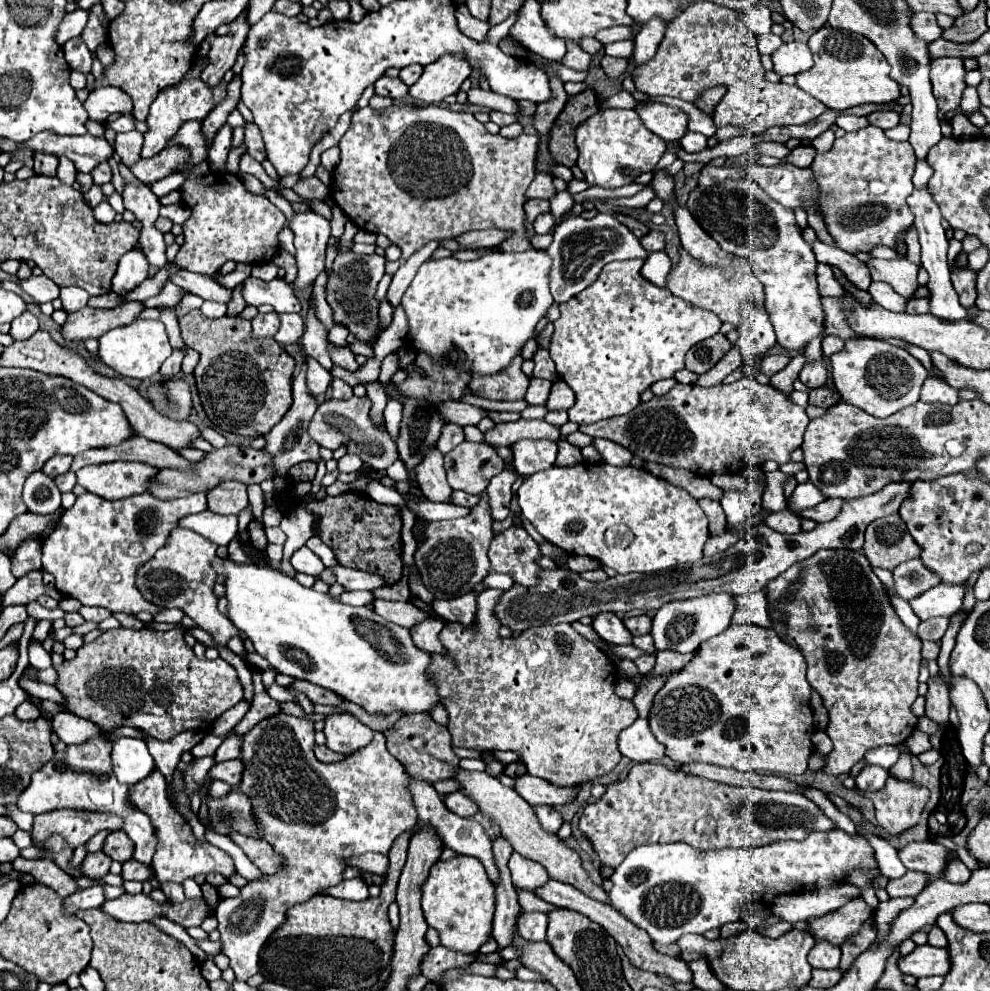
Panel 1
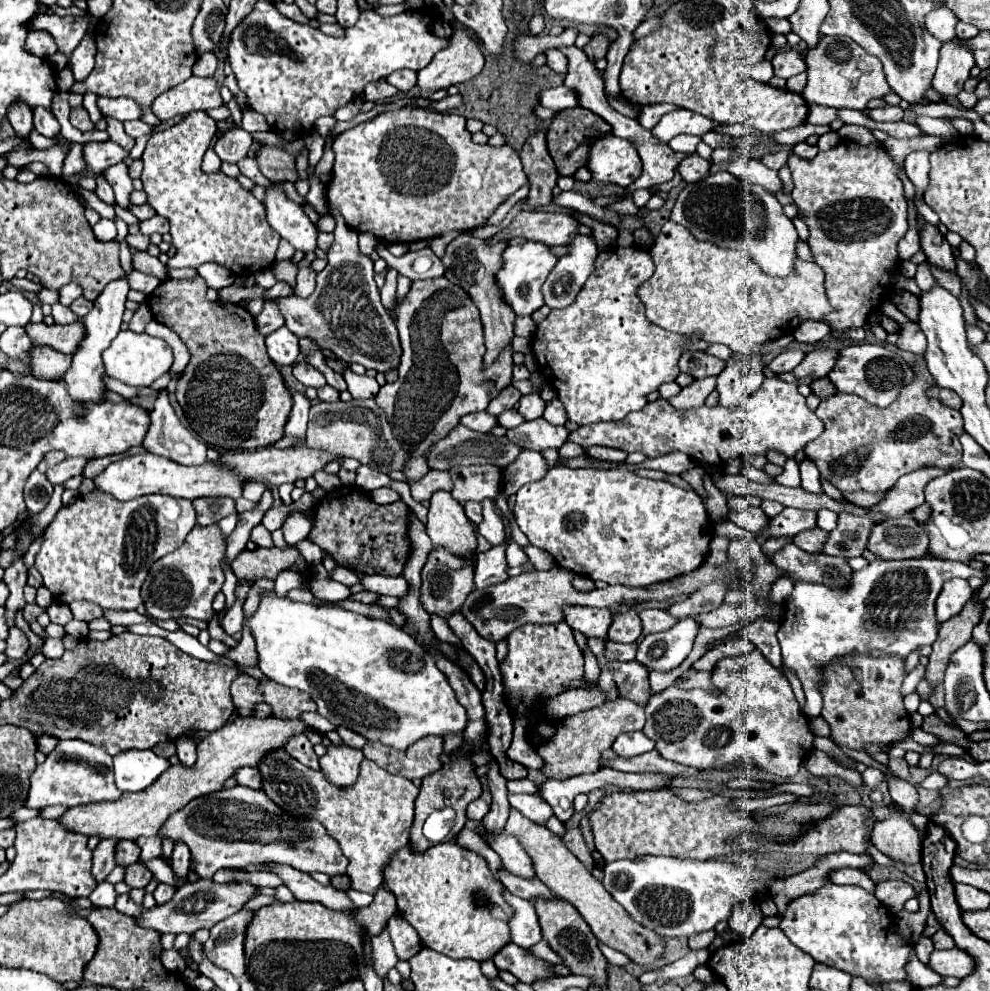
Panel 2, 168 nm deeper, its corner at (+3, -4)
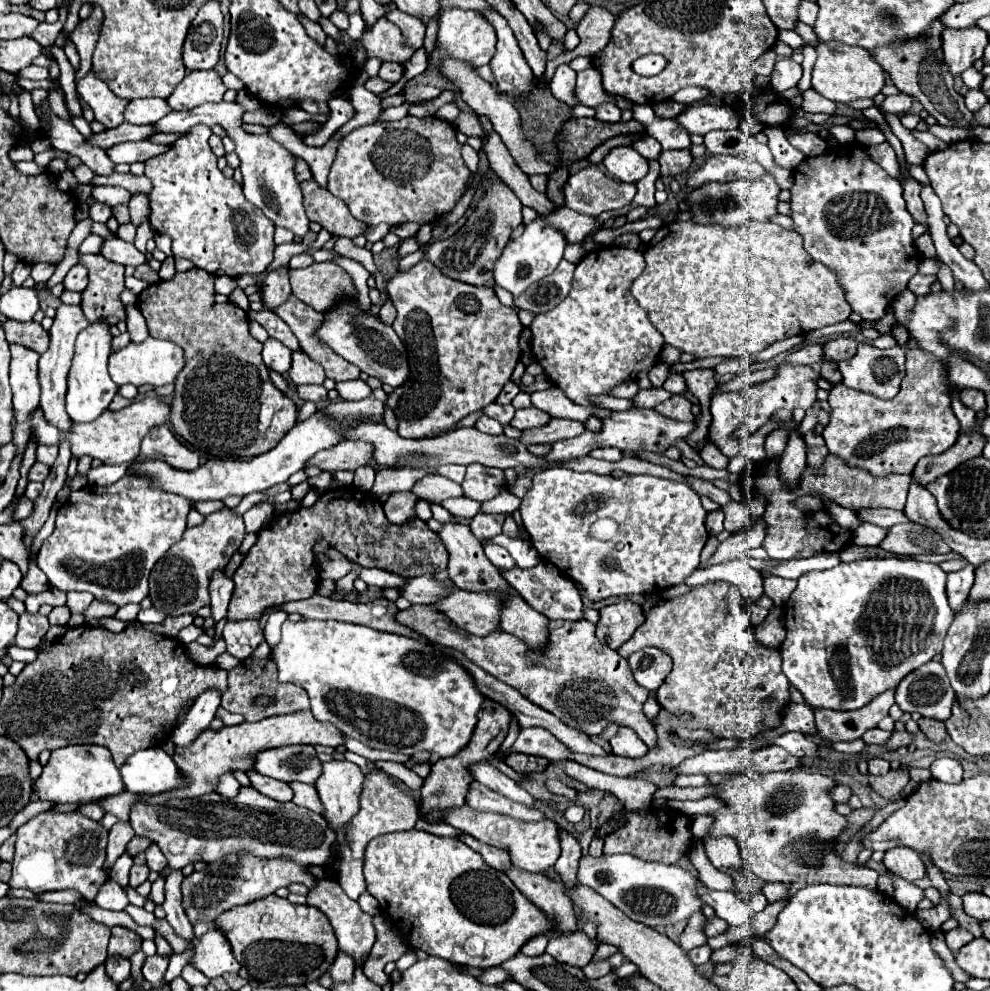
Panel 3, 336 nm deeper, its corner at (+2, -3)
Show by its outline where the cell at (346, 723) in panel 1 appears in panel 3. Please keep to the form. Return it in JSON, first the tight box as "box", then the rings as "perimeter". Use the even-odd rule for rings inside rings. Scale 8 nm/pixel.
{"box":[316,760,364,830],"perimeter":[[[332,760],[322,764],[316,790],[324,804],[324,818],[332,830],[342,828],[358,812],[358,796],[362,792],[364,772],[348,760]]]}

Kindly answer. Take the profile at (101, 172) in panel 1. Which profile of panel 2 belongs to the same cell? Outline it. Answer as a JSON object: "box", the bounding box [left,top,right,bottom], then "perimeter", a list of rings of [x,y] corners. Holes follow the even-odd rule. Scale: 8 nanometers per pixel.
{"box":[95,175,115,205],"perimeter":[[[97,175],[95,179],[97,179],[97,189],[95,189],[95,195],[97,195],[103,203],[107,203],[107,205],[115,205],[115,197],[113,197],[111,185],[107,185],[107,181],[105,181],[101,175]]]}

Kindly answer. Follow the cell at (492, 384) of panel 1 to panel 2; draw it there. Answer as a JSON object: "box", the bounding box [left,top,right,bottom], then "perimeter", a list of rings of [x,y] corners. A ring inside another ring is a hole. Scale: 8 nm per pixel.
{"box":[441,235,515,365],"perimeter":[[[459,235],[457,239],[453,239],[447,249],[445,255],[441,257],[443,265],[445,265],[445,277],[463,287],[475,301],[477,309],[481,311],[481,323],[483,323],[483,333],[485,333],[485,365],[491,365],[499,353],[503,351],[505,345],[511,343],[513,339],[513,319],[515,313],[513,309],[503,301],[503,295],[499,293],[499,285],[495,285],[495,273],[501,269],[501,257],[503,251],[507,247],[507,241],[501,241],[499,245],[487,245],[485,239],[477,239],[477,237],[469,237],[469,235]]]}

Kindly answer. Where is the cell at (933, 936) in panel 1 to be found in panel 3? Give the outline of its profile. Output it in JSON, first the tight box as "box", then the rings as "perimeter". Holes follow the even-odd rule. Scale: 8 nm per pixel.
{"box":[944,928,974,952],"perimeter":[[[954,928],[954,930],[946,932],[944,936],[946,936],[946,944],[948,944],[948,948],[950,948],[952,952],[960,950],[964,944],[968,944],[968,942],[974,938],[970,932],[966,932],[966,930],[962,930],[962,928]]]}

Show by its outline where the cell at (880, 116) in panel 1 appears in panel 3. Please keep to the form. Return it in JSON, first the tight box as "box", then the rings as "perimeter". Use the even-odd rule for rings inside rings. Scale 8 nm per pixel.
{"box":[880,94,912,114],"perimeter":[[[898,94],[898,96],[886,96],[886,100],[880,104],[880,112],[884,114],[906,114],[912,106],[912,98],[908,98],[906,94]]]}

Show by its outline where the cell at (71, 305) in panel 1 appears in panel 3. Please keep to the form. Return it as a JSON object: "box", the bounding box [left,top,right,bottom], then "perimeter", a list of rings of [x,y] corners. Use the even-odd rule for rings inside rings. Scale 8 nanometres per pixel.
{"box":[64,264,88,292],"perimeter":[[[80,264],[72,266],[70,272],[64,278],[64,290],[72,290],[72,292],[82,292],[88,284],[88,270]]]}

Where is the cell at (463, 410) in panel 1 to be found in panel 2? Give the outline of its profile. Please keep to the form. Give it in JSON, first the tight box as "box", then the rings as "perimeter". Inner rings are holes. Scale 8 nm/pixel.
{"box":[461,411,497,433],"perimeter":[[[479,411],[479,413],[469,413],[465,417],[461,417],[461,423],[469,429],[481,431],[481,433],[489,433],[495,425],[497,425],[497,417],[489,415],[487,411]]]}

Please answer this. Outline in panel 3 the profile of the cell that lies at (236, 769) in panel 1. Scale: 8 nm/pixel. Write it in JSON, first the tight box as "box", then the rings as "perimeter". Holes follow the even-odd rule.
{"box":[248,772,292,802],"perimeter":[[[248,772],[248,778],[252,782],[252,786],[262,792],[264,796],[270,796],[274,800],[280,800],[280,802],[288,802],[292,800],[292,788],[286,784],[286,782],[280,782],[280,780],[272,780],[260,772]]]}

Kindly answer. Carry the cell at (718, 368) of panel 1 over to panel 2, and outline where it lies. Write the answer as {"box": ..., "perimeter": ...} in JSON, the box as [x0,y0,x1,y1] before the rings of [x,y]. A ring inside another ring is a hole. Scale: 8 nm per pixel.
{"box":[667,377,717,409],"perimeter":[[[705,377],[705,379],[695,379],[689,387],[683,387],[679,395],[667,399],[669,405],[675,405],[675,409],[695,409],[701,407],[707,399],[707,395],[715,389],[717,377]]]}

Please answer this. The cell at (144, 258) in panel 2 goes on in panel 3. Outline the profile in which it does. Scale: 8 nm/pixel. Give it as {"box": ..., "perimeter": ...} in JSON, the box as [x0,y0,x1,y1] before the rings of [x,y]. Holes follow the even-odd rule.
{"box":[100,238,148,268],"perimeter":[[[120,238],[106,240],[100,252],[102,252],[108,260],[118,262],[118,264],[124,264],[124,266],[134,266],[134,268],[136,268],[136,266],[148,262],[146,254],[142,254],[134,244],[124,242],[124,240],[120,240]]]}

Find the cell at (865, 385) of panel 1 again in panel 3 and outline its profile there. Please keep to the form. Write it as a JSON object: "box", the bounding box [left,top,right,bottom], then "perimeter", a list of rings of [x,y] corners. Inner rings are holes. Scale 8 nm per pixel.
{"box":[838,344,904,398],"perimeter":[[[858,344],[858,352],[852,360],[844,360],[838,364],[838,370],[842,372],[842,382],[848,388],[860,390],[860,392],[868,392],[874,394],[878,398],[894,398],[900,390],[900,382],[904,378],[904,348],[896,346],[896,348],[888,348],[888,350],[880,350],[872,344]]]}

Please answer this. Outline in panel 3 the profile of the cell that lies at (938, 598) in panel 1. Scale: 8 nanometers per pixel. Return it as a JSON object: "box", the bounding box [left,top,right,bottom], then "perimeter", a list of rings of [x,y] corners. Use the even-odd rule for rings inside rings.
{"box":[946,564,974,612],"perimeter":[[[968,564],[964,570],[958,572],[950,572],[948,574],[948,584],[946,584],[946,594],[948,594],[948,602],[950,608],[954,612],[960,610],[960,604],[964,604],[964,600],[968,598],[968,592],[974,584],[974,568]]]}

